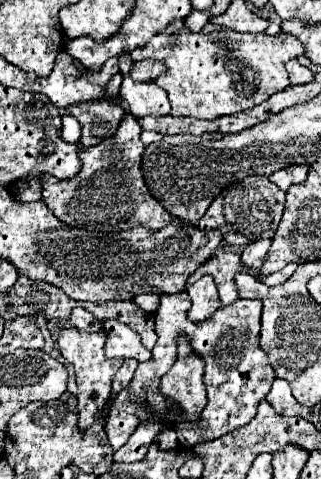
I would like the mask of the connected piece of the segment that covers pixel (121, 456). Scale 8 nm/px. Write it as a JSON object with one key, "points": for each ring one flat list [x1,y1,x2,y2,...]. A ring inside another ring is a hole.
{"points":[[146,422,138,426,138,432,130,436,126,446,114,452,114,462,140,462,148,452,152,436,160,434,162,428,164,428,162,422]]}

